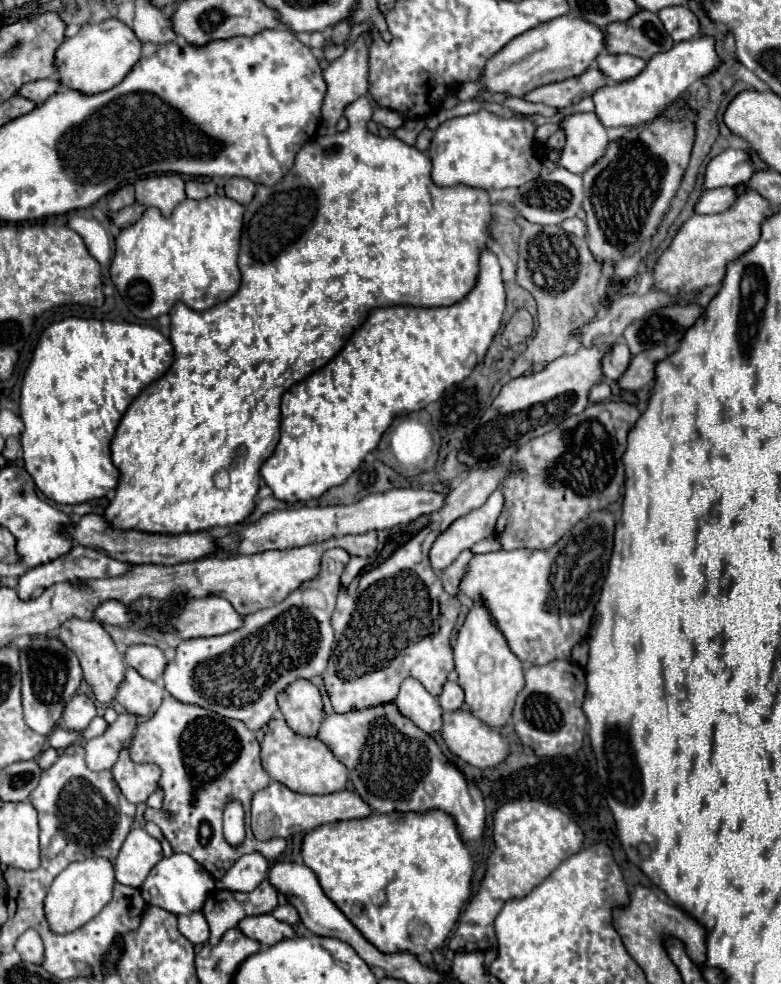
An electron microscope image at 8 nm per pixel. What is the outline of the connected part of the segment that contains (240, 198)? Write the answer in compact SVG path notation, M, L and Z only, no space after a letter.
M230 177L226 179L224 191L226 191L226 197L238 201L240 205L248 205L248 201L252 201L256 193L256 185L244 177Z

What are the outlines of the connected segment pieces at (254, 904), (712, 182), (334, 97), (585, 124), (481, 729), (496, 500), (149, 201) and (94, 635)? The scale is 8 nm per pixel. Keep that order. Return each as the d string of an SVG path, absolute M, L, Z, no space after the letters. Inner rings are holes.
M262 881L252 893L232 893L232 891L212 891L204 903L204 917L210 925L210 945L218 945L220 937L238 925L240 919L250 915L272 913L278 905L278 893L268 883Z
M726 149L714 159L710 159L710 163L706 165L702 191L714 187L736 187L740 183L746 183L752 173L754 167L746 151Z
M360 33L358 39L344 51L342 57L332 61L324 71L324 81L328 85L326 95L324 95L324 105L322 105L322 121L332 129L338 119L342 117L342 111L348 103L356 101L358 97L368 95L368 45L372 45L372 35L370 33Z
M572 113L560 121L560 129L566 135L566 147L560 157L560 165L572 173L582 173L596 159L604 155L608 145L606 129L600 125L596 113Z
M452 711L452 713L442 713L442 729L440 735L448 747L450 753L454 753L456 757L460 757L462 761L466 761L468 765L474 765L478 769L486 769L486 767L494 767L498 763L502 763L508 755L508 745L506 741L500 737L498 731L482 725L476 717L472 717L468 711Z
M500 489L488 497L488 501L472 513L456 519L432 545L430 565L434 571L446 569L464 549L494 535L494 525L504 507L504 495Z
M178 173L142 177L134 183L134 187L136 201L144 203L146 207L158 207L166 217L174 211L178 203L186 199L184 179Z
M72 617L64 625L60 625L60 629L56 629L56 639L64 641L64 645L68 649L72 649L72 653L76 653L76 657L80 659L80 665L84 669L84 679L94 689L94 699L102 705L110 703L116 697L118 685L124 679L124 657L116 649L114 641L106 633L106 629L94 619L84 621L84 619Z

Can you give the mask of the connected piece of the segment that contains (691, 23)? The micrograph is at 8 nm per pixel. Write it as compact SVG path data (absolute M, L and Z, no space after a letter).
M674 5L674 7L664 7L662 11L658 11L658 17L662 21L662 25L666 27L668 35L678 43L678 41L686 41L692 39L700 33L700 25L696 15L684 7L684 5Z

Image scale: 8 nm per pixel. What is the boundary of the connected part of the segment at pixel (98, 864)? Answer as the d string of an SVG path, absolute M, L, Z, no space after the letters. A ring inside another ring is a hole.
M92 857L86 861L70 863L50 885L46 899L44 899L44 913L50 929L58 935L72 933L80 929L80 925L86 925L96 913L104 909L104 905L112 899L114 889L114 869L112 863L104 857Z

